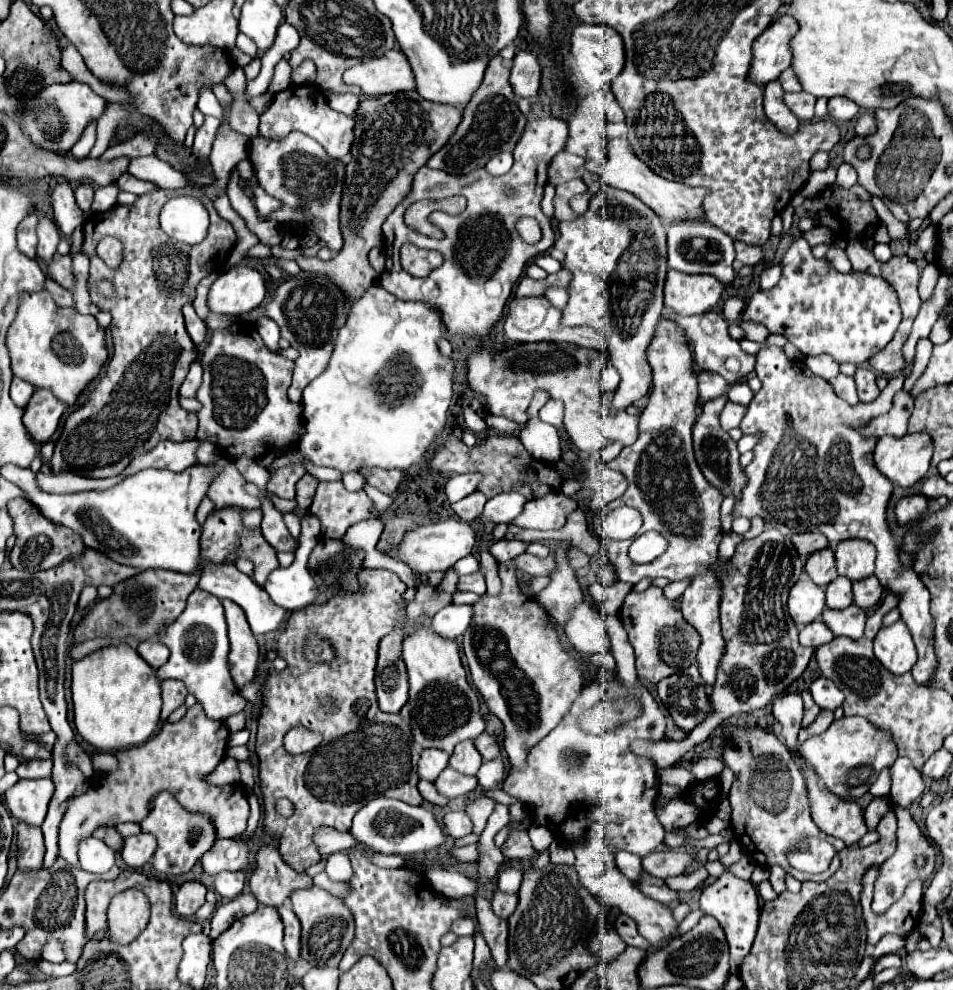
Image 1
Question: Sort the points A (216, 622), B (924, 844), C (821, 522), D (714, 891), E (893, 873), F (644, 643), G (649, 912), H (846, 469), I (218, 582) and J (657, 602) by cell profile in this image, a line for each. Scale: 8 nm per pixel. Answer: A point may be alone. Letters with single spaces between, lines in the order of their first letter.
A
B E
C H
D
F J
G
I

